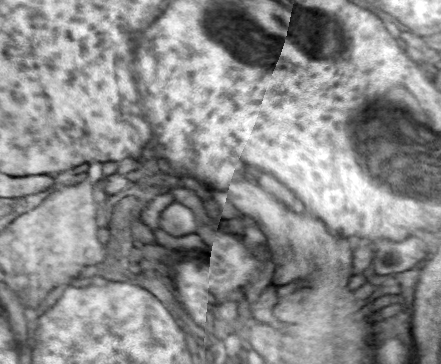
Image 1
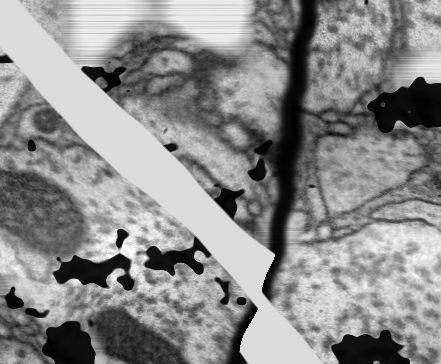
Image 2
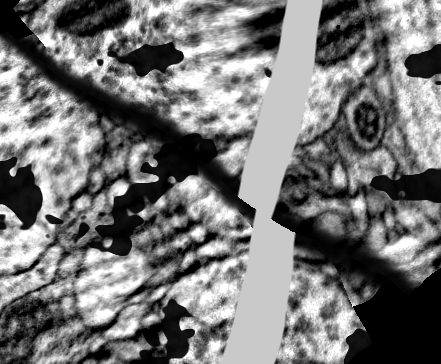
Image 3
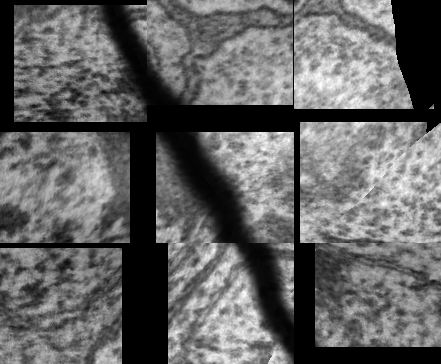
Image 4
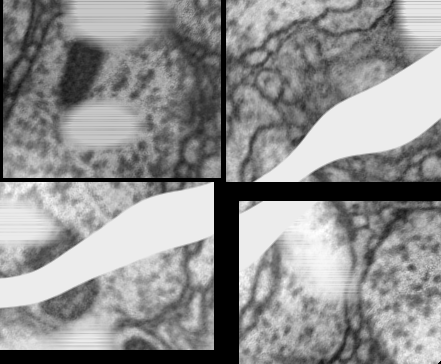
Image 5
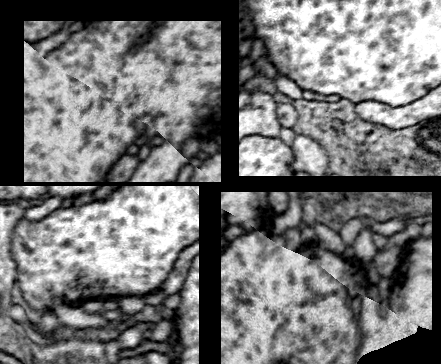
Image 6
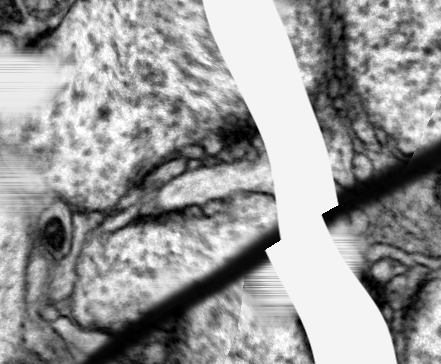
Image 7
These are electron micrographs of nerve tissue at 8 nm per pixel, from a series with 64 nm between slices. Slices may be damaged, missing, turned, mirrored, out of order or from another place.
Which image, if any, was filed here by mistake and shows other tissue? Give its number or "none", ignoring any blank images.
4

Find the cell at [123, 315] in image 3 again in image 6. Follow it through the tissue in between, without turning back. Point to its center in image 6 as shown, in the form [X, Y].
[364, 250]

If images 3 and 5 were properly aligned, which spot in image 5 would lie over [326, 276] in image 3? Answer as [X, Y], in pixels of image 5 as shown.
[366, 323]

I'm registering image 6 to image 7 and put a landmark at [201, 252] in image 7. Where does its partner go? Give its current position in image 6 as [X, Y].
[139, 207]

